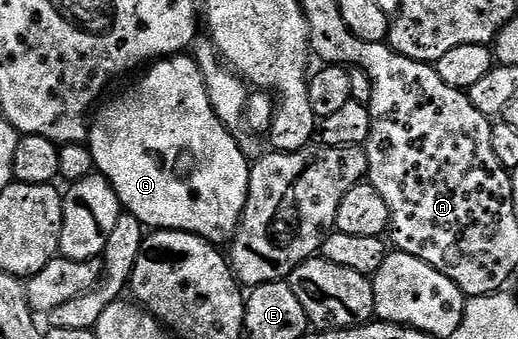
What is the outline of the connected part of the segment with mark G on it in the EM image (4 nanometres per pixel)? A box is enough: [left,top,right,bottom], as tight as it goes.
[87,57,251,244]

